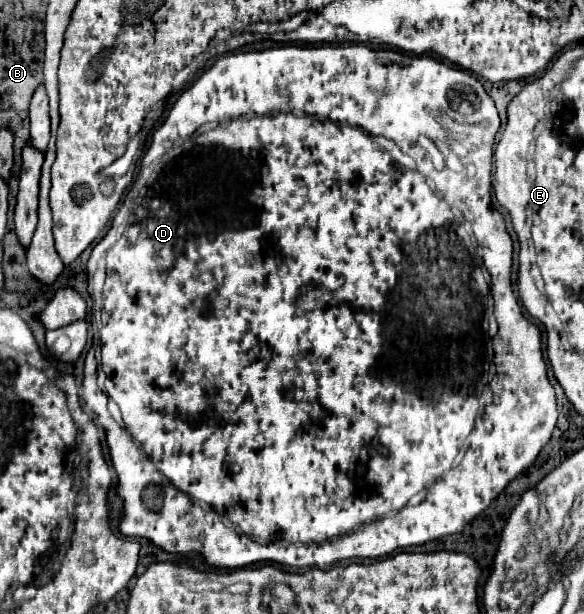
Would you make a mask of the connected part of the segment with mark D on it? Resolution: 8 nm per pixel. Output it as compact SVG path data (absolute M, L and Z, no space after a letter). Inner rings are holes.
M291 44L263 52L231 54L217 60L189 90L185 90L179 96L165 122L155 130L151 138L151 148L145 154L145 162L149 162L159 157L155 156L157 152L153 152L153 148L163 148L159 164L149 168L149 174L139 178L129 190L131 198L127 210L129 222L123 236L117 242L115 236L105 236L103 240L99 240L87 262L88 292L92 299L92 308L100 309L99 343L103 372L107 374L105 390L119 404L127 432L147 452L145 454L139 448L139 444L135 444L135 440L131 440L131 436L127 436L127 432L121 430L121 426L115 424L115 420L111 418L107 394L97 386L97 362L89 352L84 359L81 390L85 404L101 418L107 430L111 462L119 474L117 494L123 498L125 504L125 518L119 526L121 534L147 538L167 552L205 554L207 564L219 568L233 570L233 568L245 568L253 562L267 560L297 568L315 566L325 570L325 564L333 564L339 560L381 558L397 548L419 546L429 540L439 540L443 536L461 532L467 524L471 524L479 514L483 514L491 506L491 502L507 488L507 484L513 478L517 478L523 470L527 470L535 462L537 454L551 440L551 432L557 424L557 404L555 404L555 390L549 384L547 366L541 352L541 332L535 324L531 324L523 316L523 310L513 294L513 282L511 282L513 240L507 232L503 214L491 206L491 158L499 124L501 120L493 100L487 96L485 88L471 72L435 60L433 56L417 56L395 50L371 50L369 46L357 46L357 44L351 46ZM459 84L469 86L477 96L477 104L469 114L463 114L453 106L453 102L457 102L459 98L455 94L455 86ZM375 138L393 140L401 148L401 152L405 152L415 160L415 170L403 168L399 162L395 162L391 154L383 150ZM437 278L449 284L439 284L439 298L433 300L433 294L437 294ZM491 360L495 362L497 374L489 382L489 398L485 398L485 406L481 408L481 402L477 402L479 400L477 384L481 376L481 388L485 392ZM189 496L207 502L215 512L211 510L207 512L201 506L193 504ZM371 506L377 506L377 518L381 516L379 520L371 516ZM217 512L221 516L227 516L227 520L237 524L243 532L239 532L239 528L235 528L233 524L227 526Z

